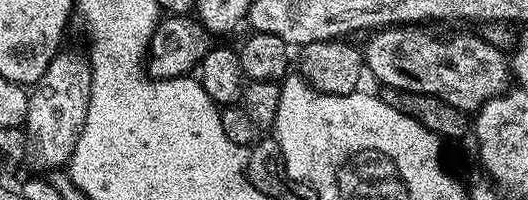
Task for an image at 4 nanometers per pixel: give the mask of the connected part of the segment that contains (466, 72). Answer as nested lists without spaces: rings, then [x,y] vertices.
[[[387,26],[375,30],[364,46],[364,67],[379,79],[382,87],[395,87],[412,93],[424,93],[448,101],[456,109],[467,113],[477,113],[488,101],[507,90],[512,72],[507,56],[497,47],[487,43],[485,38],[474,35],[454,35],[451,39],[437,39],[421,26]]]

